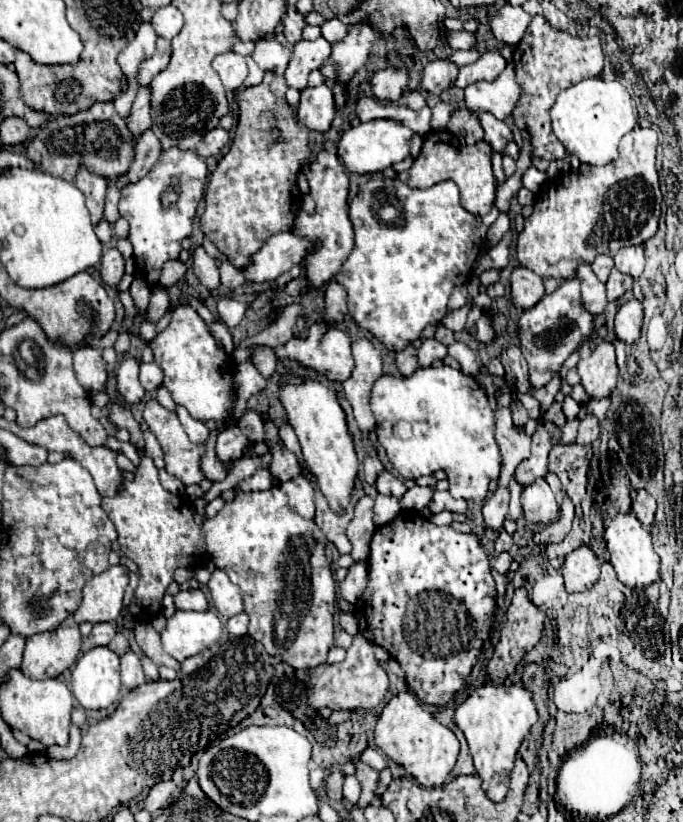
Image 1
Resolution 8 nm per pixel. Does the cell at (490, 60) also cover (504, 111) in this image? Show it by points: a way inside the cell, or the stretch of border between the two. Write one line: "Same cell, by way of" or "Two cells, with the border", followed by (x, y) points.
Two cells, with the border (464, 88), (469, 87), (470, 84), (478, 83), (479, 81), (494, 81), (505, 70), (506, 62)

